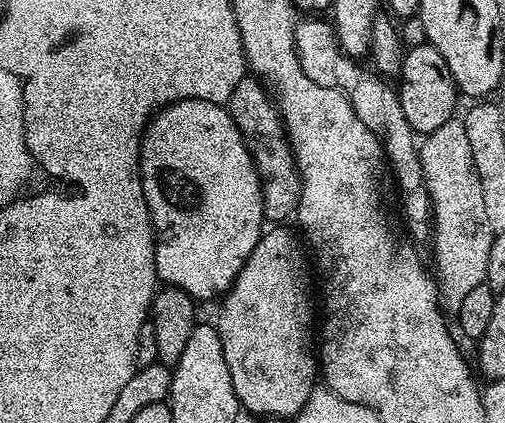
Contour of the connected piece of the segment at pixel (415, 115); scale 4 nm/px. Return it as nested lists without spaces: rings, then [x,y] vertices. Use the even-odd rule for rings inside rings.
[[[432,44],[407,49],[396,88],[400,107],[404,107],[404,115],[415,134],[436,131],[436,127],[448,123],[455,116],[454,108],[460,100],[458,84],[452,79],[452,71],[448,71],[448,63],[444,63],[444,55],[440,55]]]

